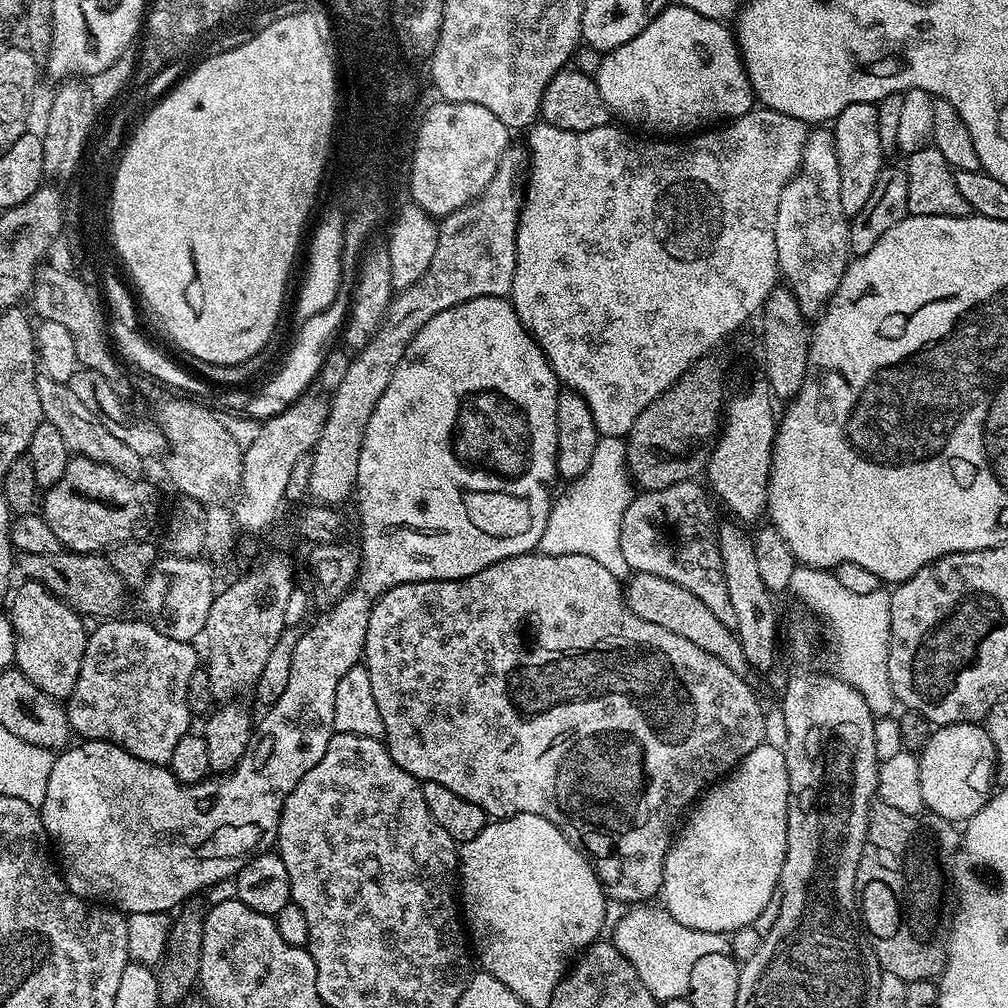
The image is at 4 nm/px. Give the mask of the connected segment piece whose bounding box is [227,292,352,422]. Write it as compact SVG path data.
M341 292L334 298L326 310L314 314L309 320L303 321L299 326L300 333L296 336L296 341L292 344L292 349L288 352L288 357L284 360L284 365L249 398L242 390L232 390L232 399L227 411L245 412L248 416L253 416L256 422L263 422L272 416L277 416L280 412L291 408L305 395L304 392L319 377L320 367L324 361L326 353L329 351L332 335L339 333L343 329L344 322L348 318L348 313L352 307L352 297L347 293Z

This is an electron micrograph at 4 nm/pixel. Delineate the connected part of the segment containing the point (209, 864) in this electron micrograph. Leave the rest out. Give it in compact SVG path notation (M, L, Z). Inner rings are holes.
M483 296L482 298L474 298L470 302L462 302L458 306L454 306L450 310L442 310L442 314L434 314L434 318L430 318L430 322L426 322L426 326L422 326L422 330L418 330L418 334L414 334L414 342L410 342L410 346L406 350L406 354L402 358L402 362L398 362L398 366L394 370L394 378L390 378L390 386L386 386L386 390L382 394L382 398L378 398L378 406L374 406L374 414L370 414L370 422L366 426L366 434L362 442L362 450L358 458L358 474L356 475L356 487L354 489L354 501L360 507L360 540L358 539L358 547L360 549L360 575L354 587L345 594L338 603L332 608L321 611L320 617L301 634L296 640L296 645L292 648L292 657L288 660L288 681L284 684L284 689L280 692L280 697L273 702L268 708L268 713L264 717L259 717L258 723L252 729L252 737L248 740L246 746L246 754L242 754L242 758L236 764L231 772L213 775L207 780L199 780L197 784L181 784L180 779L167 767L159 764L151 764L150 762L142 762L142 758L134 758L134 754L130 754L126 750L122 750L118 746L114 746L110 742L102 742L101 740L85 740L83 742L73 743L71 746L63 749L53 759L52 769L50 770L50 782L46 782L46 798L40 803L38 809L44 828L48 831L49 837L53 841L60 843L60 860L58 856L58 868L64 877L64 884L76 896L82 896L89 902L110 902L111 907L125 913L131 914L150 914L151 912L171 913L172 908L179 909L187 896L192 896L195 892L200 892L203 888L208 888L211 884L220 884L223 880L231 881L237 872L243 870L248 865L249 860L253 856L259 856L261 852L267 852L276 843L276 835L278 834L278 822L282 814L282 806L286 802L286 798L290 794L290 790L294 790L294 786L298 786L298 782L302 782L302 774L306 774L306 770L310 770L310 766L314 766L314 762L318 762L318 758L322 758L322 754L326 754L326 746L330 742L334 727L334 696L335 690L338 688L338 682L343 678L348 670L361 663L364 655L364 643L366 642L366 622L370 618L370 609L373 602L380 597L383 592L390 590L399 584L406 582L422 582L423 580L461 580L470 574L478 574L478 570L486 570L486 566L494 566L494 562L502 562L511 556L525 556L528 552L539 549L540 539L542 538L542 530L546 530L546 522L548 515L552 513L552 505L554 503L554 492L552 496L552 487L558 484L556 474L556 447L558 446L558 426L556 425L556 400L560 397L562 385L557 380L554 370L550 366L550 362L544 356L544 351L539 348L531 334L525 330L524 323L518 318L518 314L514 310L511 299L503 296Z

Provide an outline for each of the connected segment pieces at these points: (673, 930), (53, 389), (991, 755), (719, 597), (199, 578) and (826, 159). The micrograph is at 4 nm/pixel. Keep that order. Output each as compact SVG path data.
M636 906L625 911L623 918L611 929L610 942L624 955L626 962L630 962L630 966L634 966L634 970L638 970L638 978L642 978L642 986L646 986L646 990L650 990L650 994L654 994L656 1000L667 1002L687 997L690 973L694 971L698 958L702 958L706 954L731 953L731 939L723 932L690 930L690 926L682 926L682 922L674 919L663 906L648 907L652 906Z
M43 374L37 375L36 385L38 386L38 402L42 402L42 414L44 420L50 426L55 426L62 433L62 442L66 442L69 453L85 456L99 464L105 464L111 468L117 468L120 472L129 474L135 473L136 467L142 464L142 458L126 446L119 438L114 438L106 426L102 426L99 416L96 413L86 410L74 390L67 383L54 382L54 378Z
M983 723L946 724L933 731L930 742L918 753L922 802L931 815L953 822L971 820L994 792L996 751Z
M687 480L662 490L644 492L632 499L622 518L622 558L626 558L633 573L658 574L658 578L678 582L678 586L690 590L694 598L700 598L718 622L735 629L734 609L730 594L726 594L726 578L716 541L717 525L712 524L712 508L708 505L710 496L698 485L696 480Z
M164 554L156 561L156 565L150 570L148 580L144 587L139 589L140 604L144 607L143 615L149 624L152 624L166 638L174 638L178 642L192 644L203 633L206 626L206 617L210 614L210 606L214 602L218 588L212 585L212 568L207 559L195 556L173 556Z
M824 126L809 131L800 169L782 190L782 198L778 198L778 218L774 226L779 275L794 294L805 318L816 318L823 313L828 301L836 295L850 263L850 217L842 210L841 183L831 131Z

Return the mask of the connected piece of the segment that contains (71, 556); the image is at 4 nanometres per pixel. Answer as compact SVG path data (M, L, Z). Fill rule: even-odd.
M61 550L54 554L23 554L18 560L18 572L25 580L33 580L62 602L66 602L81 617L116 618L124 608L124 599L130 596L122 578L114 574L114 566L100 554L91 552L70 552ZM21 572L21 573L20 573Z

